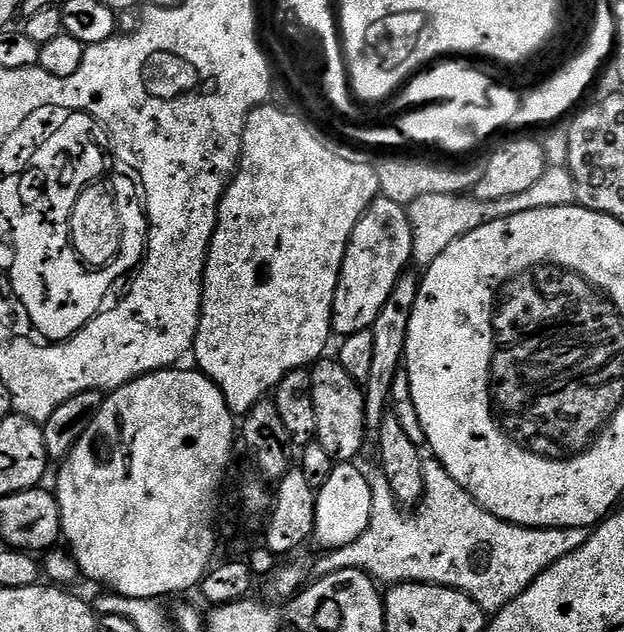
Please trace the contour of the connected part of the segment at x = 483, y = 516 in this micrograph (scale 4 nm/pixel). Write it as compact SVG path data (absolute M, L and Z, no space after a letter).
M434 458L424 462L424 496L415 510L405 510L394 498L384 473L376 470L368 476L370 486L370 526L350 546L334 548L323 553L320 572L333 569L357 568L367 572L384 586L394 584L437 584L443 588L456 588L465 592L486 614L500 612L511 600L518 598L558 558L566 558L588 540L586 528L527 528L511 524L486 512L478 502Z

